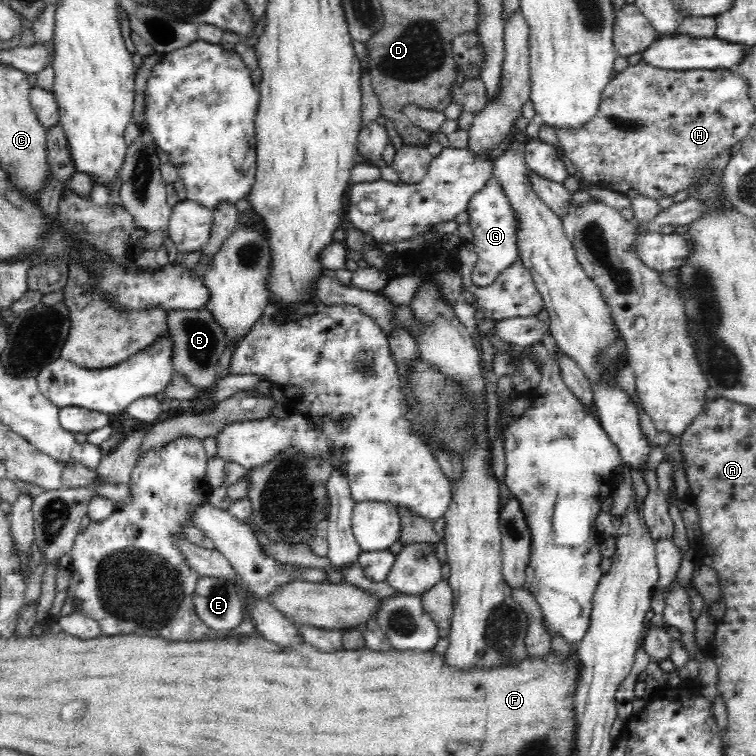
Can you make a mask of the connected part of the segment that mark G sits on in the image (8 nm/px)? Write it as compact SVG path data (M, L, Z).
M491 176L477 193L471 196L466 210L469 214L469 225L473 230L473 244L477 252L477 261L471 273L472 282L479 287L488 286L495 278L518 258L516 234L518 229L514 210L498 183L498 178Z

